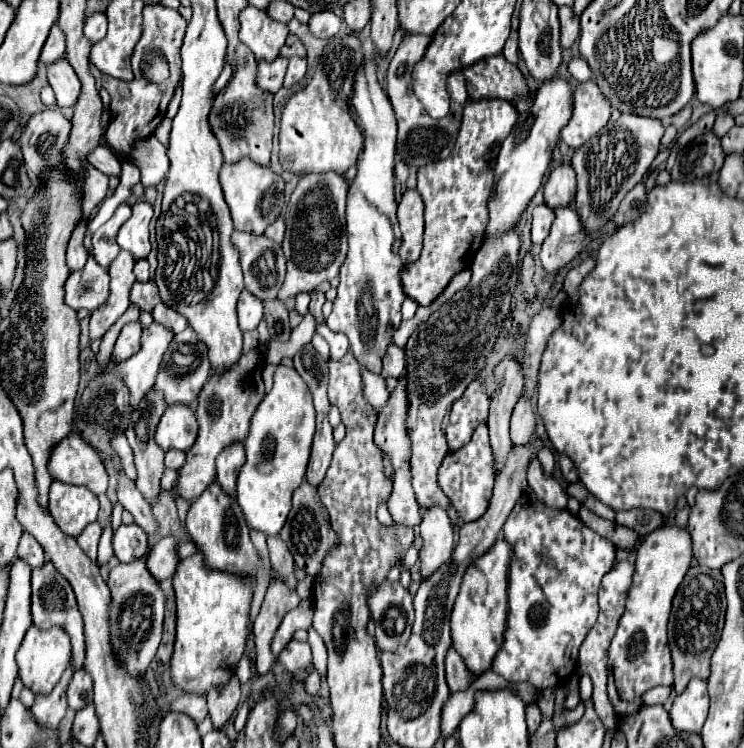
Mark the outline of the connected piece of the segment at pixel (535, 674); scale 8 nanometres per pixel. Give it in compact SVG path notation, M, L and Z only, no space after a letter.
M524 491L514 505L506 525L502 529L506 541L510 541L514 549L514 557L510 561L508 571L508 621L504 643L498 655L492 661L492 671L504 677L510 683L528 681L536 689L546 687L562 687L560 683L566 681L568 675L576 671L576 657L578 647L586 639L588 631L594 627L598 617L598 587L602 577L614 567L616 563L616 547L594 533L592 529L584 527L578 517L568 513L554 513L554 509L546 509L534 493Z

